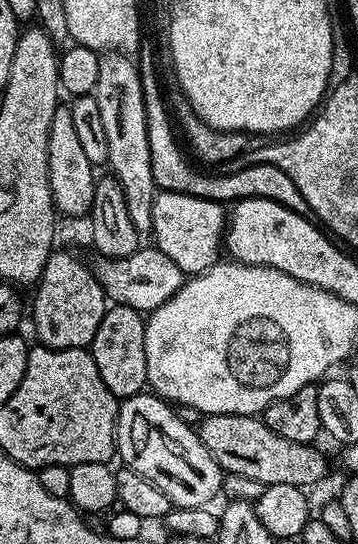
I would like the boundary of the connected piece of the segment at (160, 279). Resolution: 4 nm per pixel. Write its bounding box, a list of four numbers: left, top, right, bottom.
[91,247,187,315]

